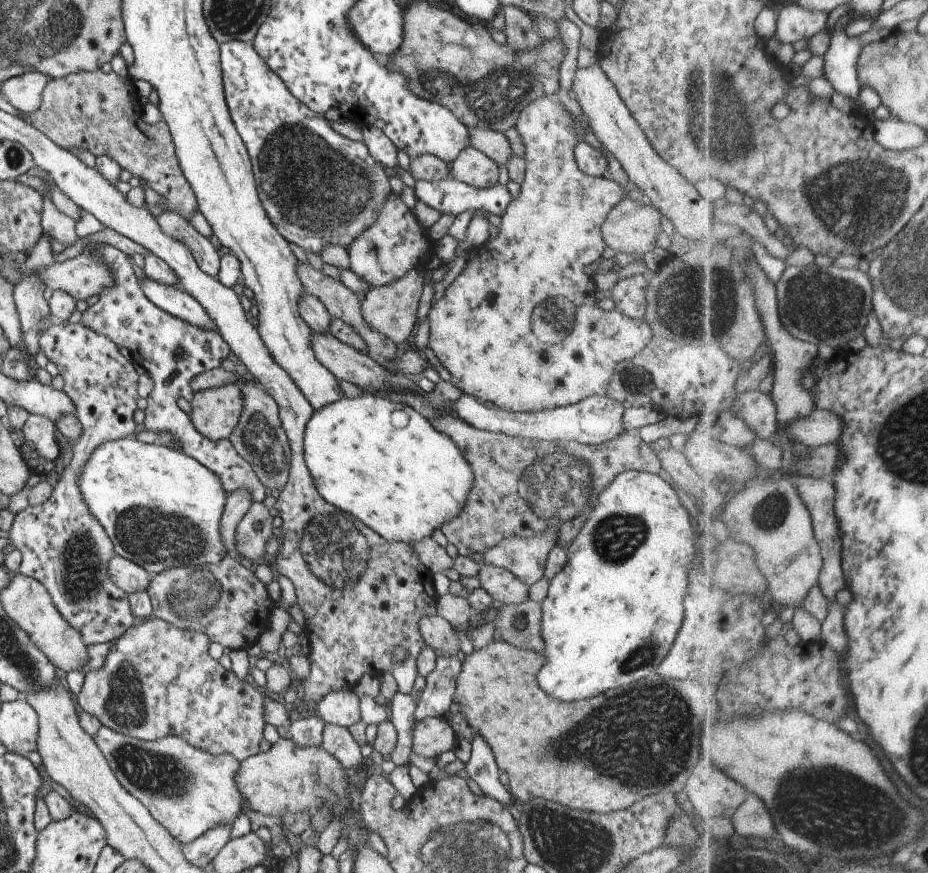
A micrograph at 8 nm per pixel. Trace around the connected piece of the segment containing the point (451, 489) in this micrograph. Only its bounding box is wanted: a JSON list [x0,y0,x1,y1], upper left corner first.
[302,393,474,543]

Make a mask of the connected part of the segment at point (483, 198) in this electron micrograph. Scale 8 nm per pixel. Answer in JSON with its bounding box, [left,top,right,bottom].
[414,174,512,217]

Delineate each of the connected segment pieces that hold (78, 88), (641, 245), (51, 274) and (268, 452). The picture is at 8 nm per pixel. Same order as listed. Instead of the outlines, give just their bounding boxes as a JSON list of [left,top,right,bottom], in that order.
[[25,68,196,222],[600,197,660,256],[34,244,111,301],[227,382,290,494]]

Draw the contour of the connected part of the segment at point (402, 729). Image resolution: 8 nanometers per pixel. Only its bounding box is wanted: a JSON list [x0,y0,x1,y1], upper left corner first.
[389,673,425,766]

